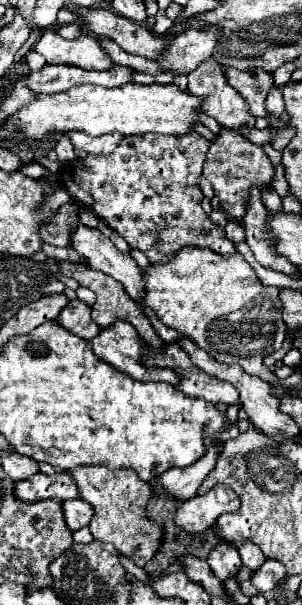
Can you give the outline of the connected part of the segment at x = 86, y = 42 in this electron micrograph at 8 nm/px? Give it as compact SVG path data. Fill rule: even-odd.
M45 29L35 43L35 51L41 53L49 65L75 65L97 71L105 71L113 65L113 59L101 47L101 41L85 33L77 39L63 39L57 31Z

